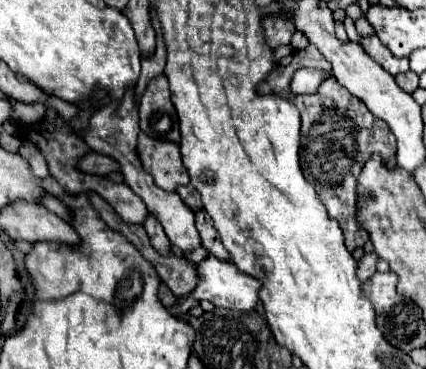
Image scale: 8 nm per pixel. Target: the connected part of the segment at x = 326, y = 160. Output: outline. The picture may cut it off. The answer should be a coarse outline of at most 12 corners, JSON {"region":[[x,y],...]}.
{"region":[[335,77],[297,99],[303,175],[339,221],[347,249],[357,179],[395,135]]}

